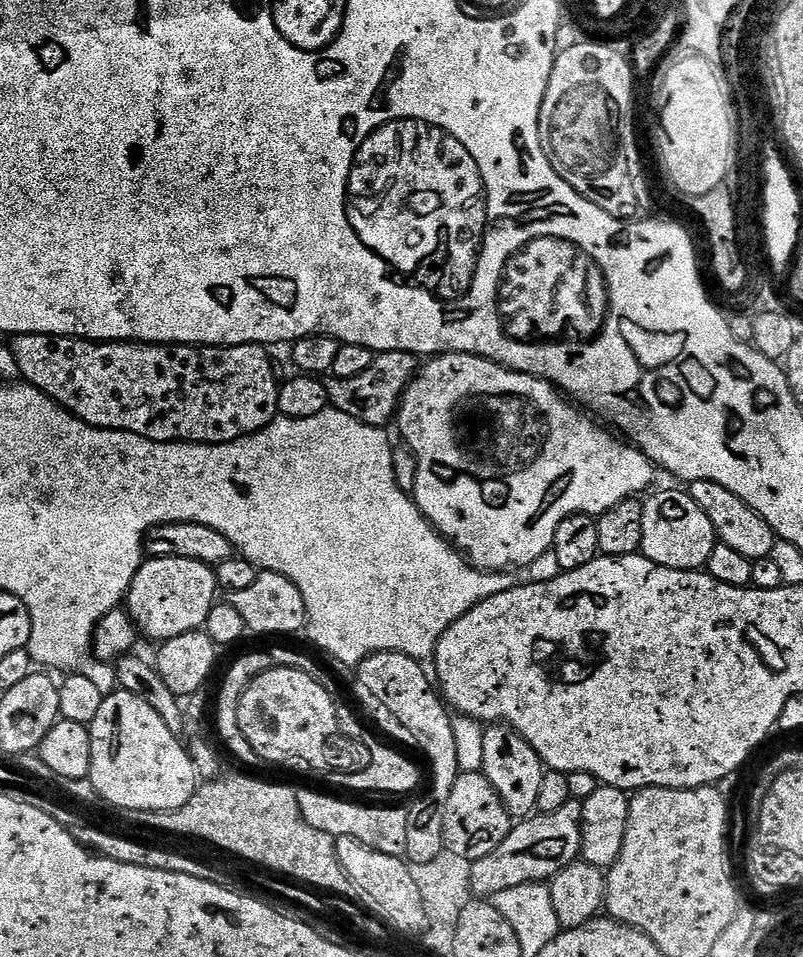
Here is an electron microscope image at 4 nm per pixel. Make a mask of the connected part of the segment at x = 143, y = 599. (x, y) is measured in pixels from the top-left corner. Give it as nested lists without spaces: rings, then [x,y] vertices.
[[[149,557],[140,565],[126,597],[126,610],[138,632],[155,642],[180,637],[184,633],[199,631],[217,603],[220,587],[215,569],[193,559]]]

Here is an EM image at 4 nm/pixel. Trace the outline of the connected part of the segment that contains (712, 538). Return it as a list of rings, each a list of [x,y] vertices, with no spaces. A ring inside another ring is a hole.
[[[687,491],[655,492],[647,497],[649,500],[643,501],[640,552],[648,560],[667,568],[677,568],[683,572],[703,569],[718,543],[710,518],[706,518],[698,502],[694,502]]]

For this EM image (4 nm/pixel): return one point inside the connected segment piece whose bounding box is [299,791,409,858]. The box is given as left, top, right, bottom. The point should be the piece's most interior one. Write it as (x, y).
(384, 829)

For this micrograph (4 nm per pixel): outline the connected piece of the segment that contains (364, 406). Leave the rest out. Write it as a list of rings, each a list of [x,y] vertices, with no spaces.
[[[381,352],[370,370],[358,374],[354,378],[332,378],[327,381],[328,402],[342,414],[350,414],[350,418],[358,418],[358,422],[369,424],[375,428],[384,428],[397,419],[400,402],[408,383],[415,378],[418,371],[417,357],[408,352]]]

